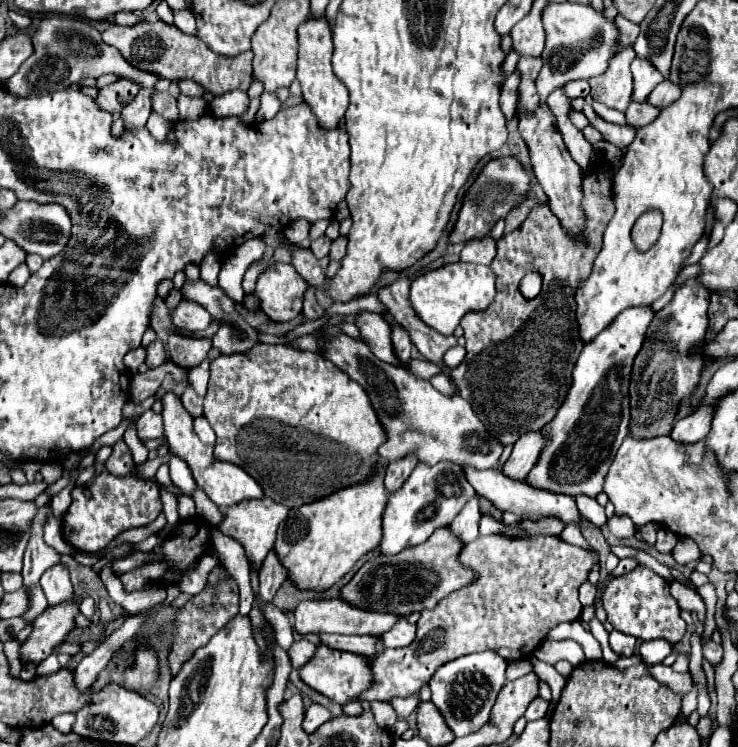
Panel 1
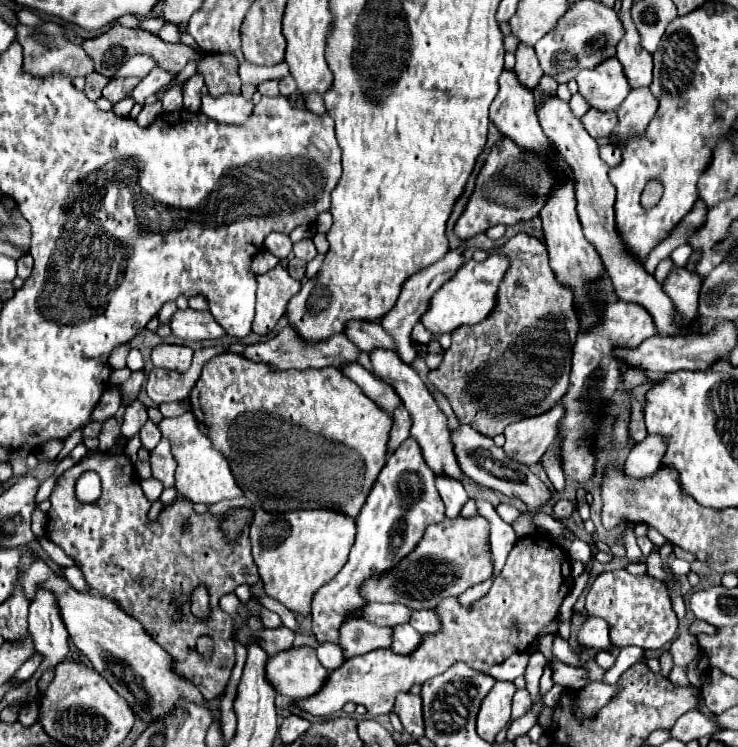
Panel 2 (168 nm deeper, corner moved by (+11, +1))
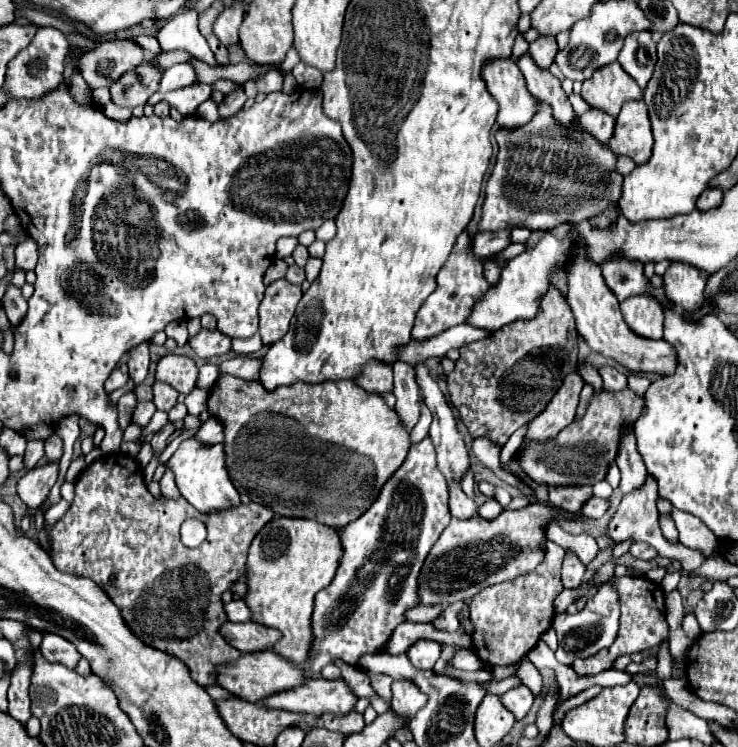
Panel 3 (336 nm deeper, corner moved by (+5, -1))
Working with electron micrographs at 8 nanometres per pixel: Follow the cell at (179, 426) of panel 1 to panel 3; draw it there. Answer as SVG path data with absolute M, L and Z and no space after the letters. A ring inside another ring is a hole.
M185 439L177 451L173 453L173 457L169 459L167 467L173 471L175 475L175 483L181 491L181 495L193 503L195 509L199 509L201 513L211 513L211 511L225 511L231 507L237 507L239 501L239 491L233 487L229 473L227 473L227 465L225 465L225 451L223 451L223 443L219 445L205 445L201 441L193 439Z

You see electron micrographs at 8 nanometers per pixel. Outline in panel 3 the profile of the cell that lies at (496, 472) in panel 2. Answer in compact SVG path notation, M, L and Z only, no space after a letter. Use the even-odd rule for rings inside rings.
M589 485L583 487L551 487L549 489L549 499L551 505L561 507L565 511L581 511L583 503L587 503L587 499L593 497L593 489Z

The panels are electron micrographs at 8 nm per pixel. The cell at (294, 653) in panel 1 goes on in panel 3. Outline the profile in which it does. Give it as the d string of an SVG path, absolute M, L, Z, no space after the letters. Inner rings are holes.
M229 621L229 623L223 623L221 635L237 651L253 653L253 651L271 649L271 645L279 639L281 633L277 629L263 627L263 625L257 625L251 621L247 621L247 623L231 623Z

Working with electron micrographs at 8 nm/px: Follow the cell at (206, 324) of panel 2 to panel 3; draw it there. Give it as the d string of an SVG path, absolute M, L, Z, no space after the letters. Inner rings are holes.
M201 329L199 335L189 341L189 345L191 345L191 349L201 359L211 359L211 357L217 357L217 355L229 353L229 349L231 349L231 337L219 333L217 329L215 331Z

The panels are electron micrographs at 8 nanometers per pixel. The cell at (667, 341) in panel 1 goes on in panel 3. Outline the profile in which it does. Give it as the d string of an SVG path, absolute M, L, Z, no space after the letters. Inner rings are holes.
M671 263L663 275L667 297L685 311L693 311L699 307L699 303L703 303L705 283L705 275L687 263Z

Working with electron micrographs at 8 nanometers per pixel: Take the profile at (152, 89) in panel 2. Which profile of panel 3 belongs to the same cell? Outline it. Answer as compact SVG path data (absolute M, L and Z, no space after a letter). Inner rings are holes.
M175 65L175 67L171 67L163 73L159 91L163 91L163 93L165 91L175 91L175 89L193 85L195 81L197 81L197 75L195 75L195 69L191 65Z

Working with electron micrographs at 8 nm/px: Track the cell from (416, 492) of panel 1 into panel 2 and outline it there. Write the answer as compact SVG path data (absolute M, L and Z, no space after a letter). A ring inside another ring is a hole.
M409 437L387 461L379 473L367 503L357 515L357 537L349 553L347 565L337 573L333 581L323 585L311 603L313 609L313 633L317 641L337 643L339 627L351 611L365 607L365 599L359 595L359 585L371 575L379 575L395 567L413 547L421 541L425 529L431 523L445 519L445 505L435 487L437 475L429 469L423 459L423 453L413 437Z

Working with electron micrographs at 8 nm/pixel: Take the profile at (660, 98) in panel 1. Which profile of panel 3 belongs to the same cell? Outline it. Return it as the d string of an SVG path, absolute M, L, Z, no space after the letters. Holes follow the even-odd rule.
M643 99L623 103L621 113L615 119L615 133L609 139L607 147L615 155L631 157L637 165L647 163L647 159L651 157L653 135Z

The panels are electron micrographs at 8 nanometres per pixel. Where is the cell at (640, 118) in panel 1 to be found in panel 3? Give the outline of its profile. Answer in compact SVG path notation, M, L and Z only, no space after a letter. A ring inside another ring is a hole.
M589 109L587 113L583 113L579 117L579 121L601 141L601 143L607 143L613 135L613 129L615 129L615 119L599 109Z

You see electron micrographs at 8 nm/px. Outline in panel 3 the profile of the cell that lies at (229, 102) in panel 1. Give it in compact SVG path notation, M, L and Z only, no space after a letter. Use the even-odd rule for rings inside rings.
M193 83L191 87L185 87L185 89L167 93L167 95L155 93L155 95L149 99L149 105L157 105L159 101L165 101L171 109L177 109L183 117L187 117L187 115L191 115L203 101L209 99L209 91L211 91L211 85L207 85L207 83Z

